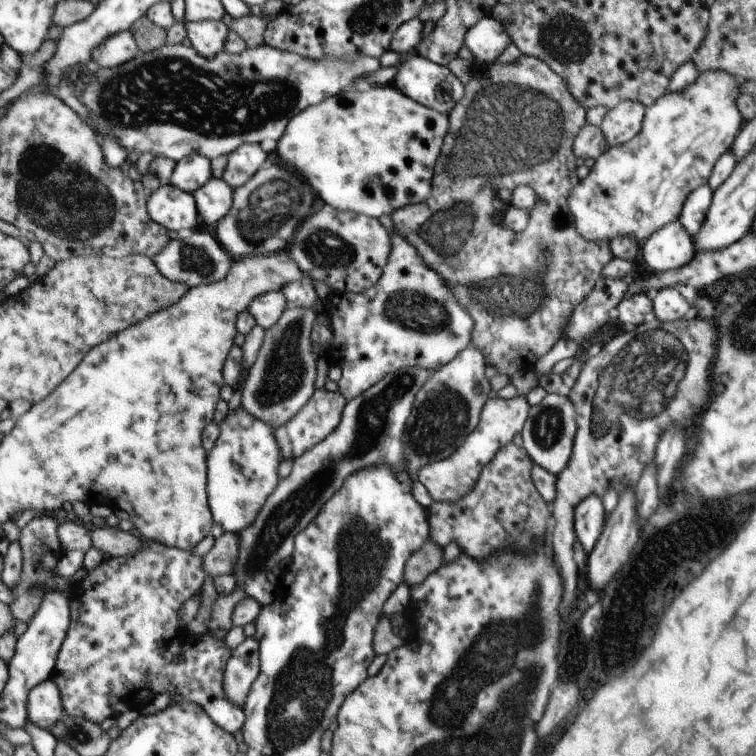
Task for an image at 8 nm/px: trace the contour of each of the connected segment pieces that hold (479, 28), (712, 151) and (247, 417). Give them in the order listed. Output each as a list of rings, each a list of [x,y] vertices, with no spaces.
[[[487,14],[466,32],[464,46],[472,53],[472,62],[477,68],[494,63],[511,43],[513,40],[510,40],[505,26]]]
[[[704,72],[704,74],[699,74],[698,79],[692,86],[684,88],[682,92],[667,92],[653,107],[646,107],[645,121],[641,125],[641,132],[638,132],[638,135],[634,136],[634,139],[630,140],[629,143],[609,147],[605,152],[602,152],[595,159],[596,162],[590,169],[588,176],[583,178],[581,183],[577,183],[573,191],[570,192],[569,208],[573,214],[576,232],[580,233],[582,238],[586,238],[588,242],[610,243],[613,239],[617,239],[618,236],[630,236],[630,238],[636,238],[636,240],[642,243],[647,239],[651,239],[666,224],[679,221],[681,212],[684,210],[685,201],[689,199],[689,196],[696,188],[700,188],[700,186],[709,183],[710,176],[713,173],[713,168],[717,165],[717,161],[732,148],[733,143],[744,127],[744,117],[737,107],[738,96],[741,96],[741,82],[742,80],[730,76],[728,72]]]
[[[242,405],[222,425],[221,438],[210,452],[209,498],[217,524],[227,532],[242,533],[256,524],[260,512],[278,490],[284,460],[276,426],[256,418]]]

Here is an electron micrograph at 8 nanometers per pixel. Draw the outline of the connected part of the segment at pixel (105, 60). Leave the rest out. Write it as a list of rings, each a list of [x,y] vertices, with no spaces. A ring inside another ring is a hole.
[[[126,30],[114,34],[102,46],[98,46],[98,50],[94,52],[94,61],[100,68],[120,68],[126,62],[138,58],[138,54],[141,54],[141,49],[137,37],[132,30]]]

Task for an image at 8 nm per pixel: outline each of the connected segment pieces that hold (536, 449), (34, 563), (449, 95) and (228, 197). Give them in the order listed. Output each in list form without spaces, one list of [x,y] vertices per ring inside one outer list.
[[[558,393],[548,394],[540,404],[529,408],[529,419],[522,430],[524,448],[533,461],[556,476],[565,470],[572,458],[573,440],[577,432],[576,414],[573,401]]]
[[[38,515],[22,529],[21,546],[25,556],[25,572],[22,582],[13,589],[18,600],[11,605],[18,621],[29,624],[32,618],[38,614],[40,606],[44,604],[44,598],[48,592],[54,592],[54,590],[73,591],[75,584],[73,579],[56,574],[54,566],[58,563],[58,559],[64,557],[67,552],[60,540],[60,526],[61,523],[58,523],[54,516]]]
[[[416,53],[405,62],[402,61],[397,68],[398,72],[391,84],[411,100],[432,108],[436,112],[448,115],[457,106],[458,100],[465,95],[465,85],[452,74],[448,67],[430,62]]]
[[[213,177],[206,186],[194,192],[204,227],[215,228],[235,204],[235,189],[225,180]]]

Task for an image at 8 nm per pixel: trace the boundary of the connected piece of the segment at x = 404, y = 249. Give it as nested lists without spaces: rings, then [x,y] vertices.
[[[396,232],[390,236],[393,251],[390,252],[389,260],[382,270],[382,277],[378,283],[360,293],[334,292],[327,305],[333,334],[332,346],[340,352],[338,365],[342,371],[342,378],[338,380],[338,392],[347,402],[385,379],[390,373],[404,370],[406,367],[436,371],[450,363],[454,356],[469,348],[472,342],[474,320],[464,308],[464,304],[456,300],[446,280],[442,280],[440,273],[434,272],[425,264],[422,254],[418,256],[418,250],[414,248],[412,242]]]

